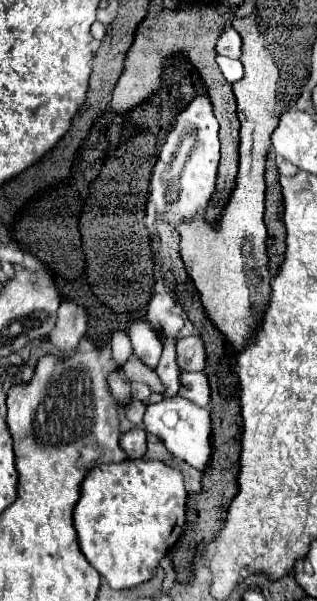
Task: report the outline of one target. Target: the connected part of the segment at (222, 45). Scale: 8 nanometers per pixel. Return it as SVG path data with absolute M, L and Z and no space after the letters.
M227 29L223 31L223 35L219 37L219 43L217 43L217 53L219 55L225 55L225 57L231 57L231 59L241 59L241 37L235 29Z

